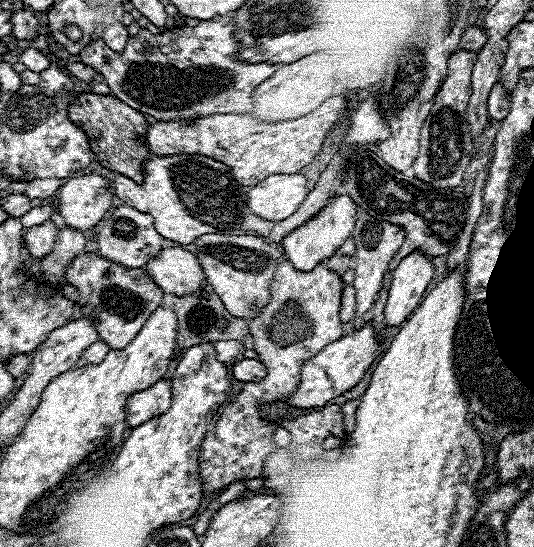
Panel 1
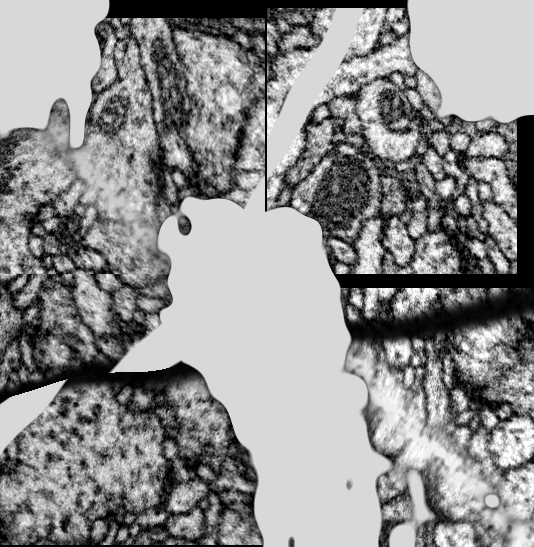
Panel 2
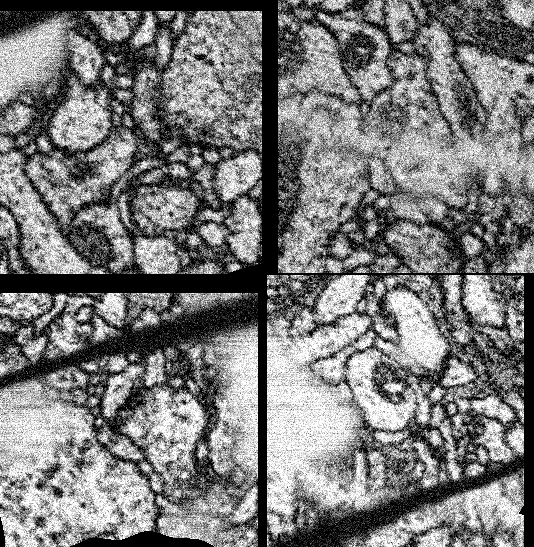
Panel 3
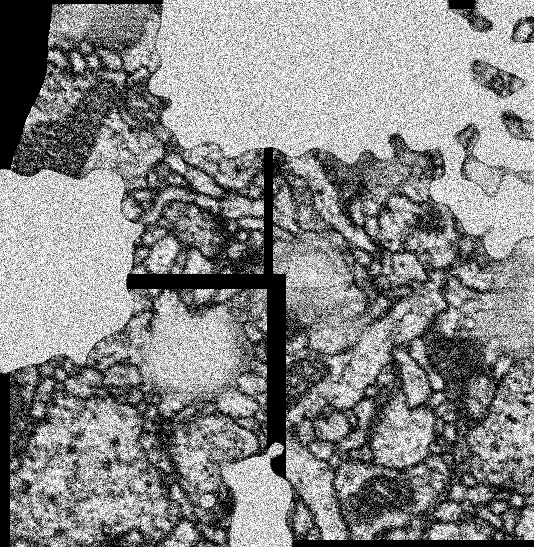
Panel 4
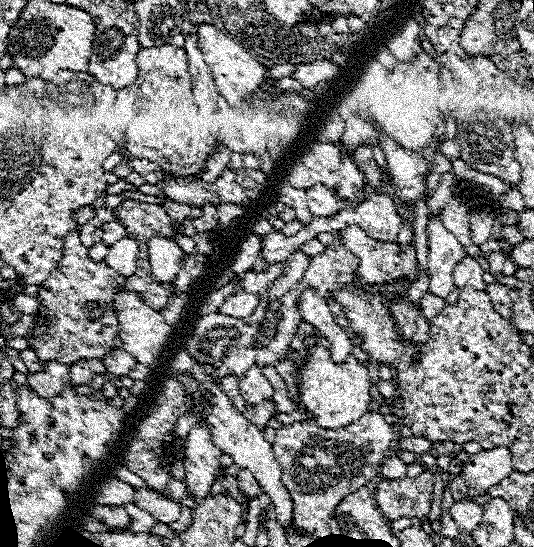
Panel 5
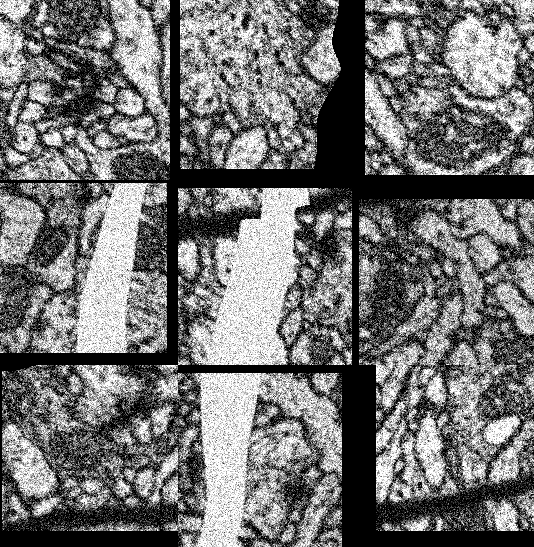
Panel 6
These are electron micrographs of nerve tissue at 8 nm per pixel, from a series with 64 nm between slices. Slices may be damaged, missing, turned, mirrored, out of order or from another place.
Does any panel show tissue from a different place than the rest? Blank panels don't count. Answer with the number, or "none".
1

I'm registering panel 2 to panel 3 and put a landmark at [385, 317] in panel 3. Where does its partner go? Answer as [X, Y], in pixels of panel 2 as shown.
[396, 55]

